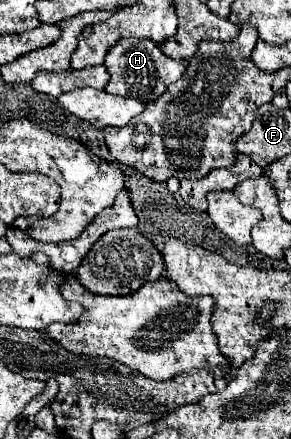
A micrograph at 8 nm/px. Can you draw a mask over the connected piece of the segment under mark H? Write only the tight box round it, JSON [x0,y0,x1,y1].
[105,38,187,102]

